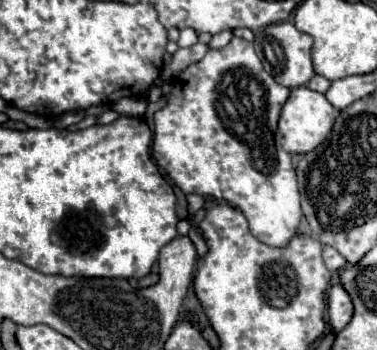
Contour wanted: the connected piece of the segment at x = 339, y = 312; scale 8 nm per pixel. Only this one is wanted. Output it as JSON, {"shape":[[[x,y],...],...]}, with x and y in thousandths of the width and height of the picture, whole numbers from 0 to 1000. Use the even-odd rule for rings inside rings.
{"shape":[[[902,809],[870,831],[870,900],[875,900],[875,929],[891,946],[907,946],[939,900],[934,854]]]}

